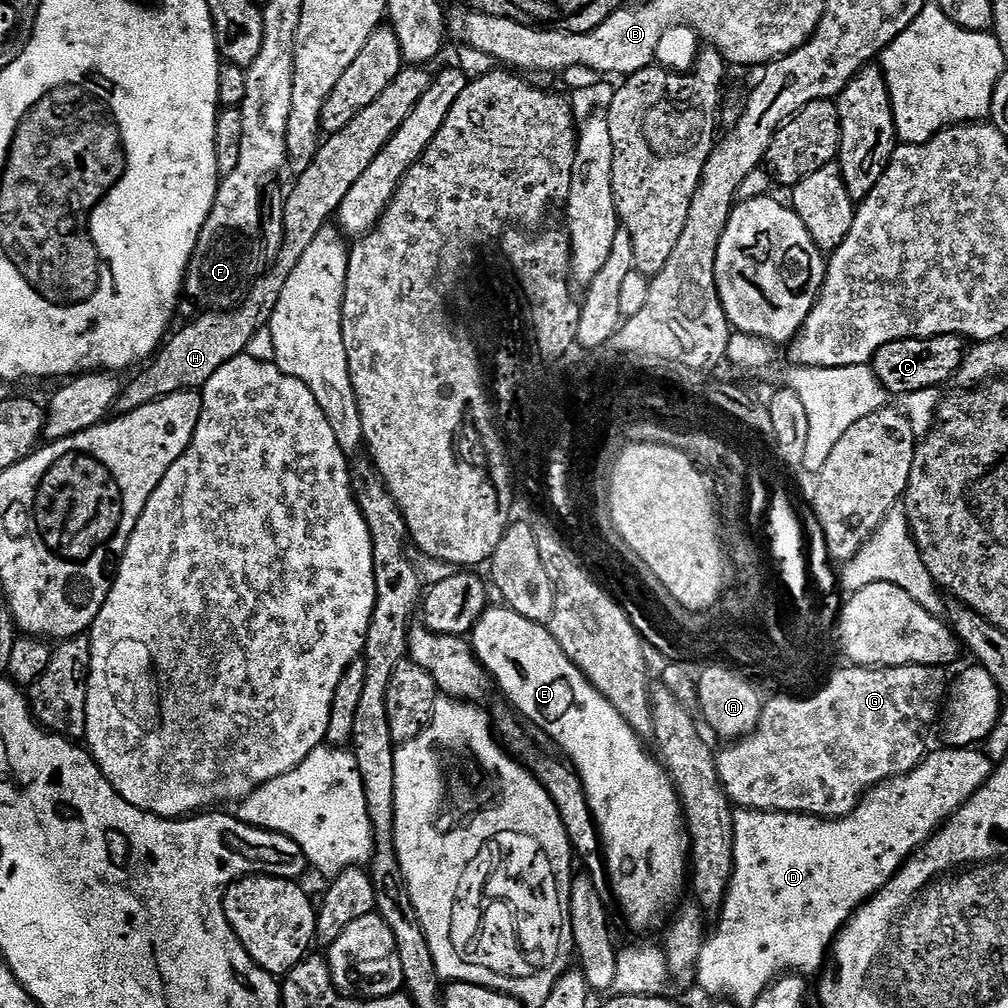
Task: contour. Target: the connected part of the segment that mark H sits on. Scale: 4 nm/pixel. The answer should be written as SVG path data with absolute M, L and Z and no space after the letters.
M238 308L227 312L212 310L203 313L204 316L194 324L176 336L174 334L148 366L150 368L145 367L142 370L145 371L136 382L135 407L141 408L172 393L203 389L204 384L226 362L243 355L251 347L251 342L260 329L257 312L244 309Z

